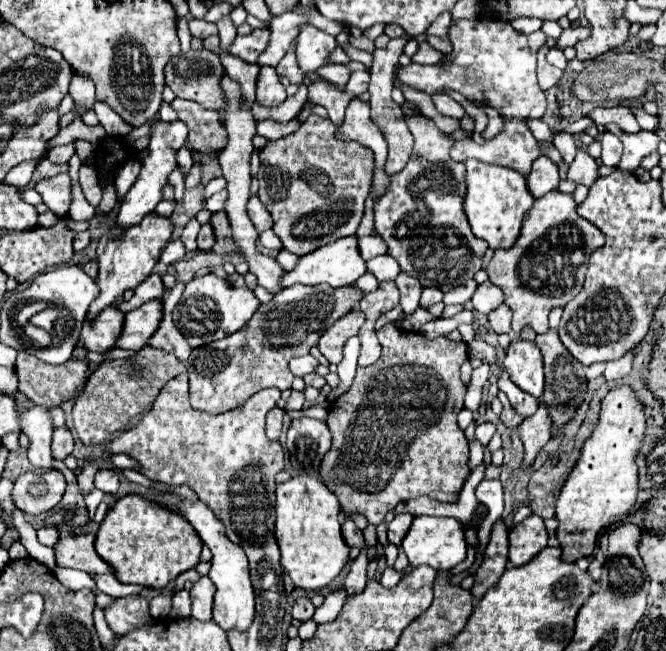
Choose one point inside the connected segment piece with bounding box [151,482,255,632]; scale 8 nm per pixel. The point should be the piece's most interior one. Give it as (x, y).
(234, 606)

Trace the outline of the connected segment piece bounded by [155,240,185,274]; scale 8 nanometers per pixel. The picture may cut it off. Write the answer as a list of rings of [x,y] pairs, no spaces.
[[[171,240],[171,242],[167,244],[167,248],[163,250],[163,254],[161,254],[155,270],[157,270],[159,274],[165,274],[165,268],[167,268],[169,264],[175,264],[175,262],[181,260],[183,256],[185,256],[185,244],[183,244],[181,240]]]

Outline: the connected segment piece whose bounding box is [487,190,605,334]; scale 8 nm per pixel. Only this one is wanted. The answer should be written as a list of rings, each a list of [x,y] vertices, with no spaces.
[[[557,190],[537,198],[533,204],[533,210],[529,210],[525,214],[525,224],[521,226],[521,234],[519,234],[517,242],[513,244],[513,248],[495,250],[495,254],[487,266],[489,280],[503,290],[503,296],[505,296],[503,304],[507,304],[513,312],[513,326],[511,328],[515,332],[521,332],[521,328],[525,324],[533,326],[537,334],[547,332],[549,330],[547,314],[555,306],[565,306],[569,300],[573,300],[577,296],[577,292],[583,288],[585,272],[589,266],[589,254],[605,244],[605,234],[597,226],[593,226],[591,222],[581,218],[575,212],[575,208],[577,208],[577,204],[575,204],[573,196],[557,192]]]

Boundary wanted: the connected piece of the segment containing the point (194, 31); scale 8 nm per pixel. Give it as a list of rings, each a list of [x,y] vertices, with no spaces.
[[[191,20],[189,22],[189,32],[191,32],[191,36],[195,38],[207,38],[207,36],[213,36],[213,34],[217,34],[217,26],[215,24],[209,24],[209,22],[205,22],[205,20]]]

